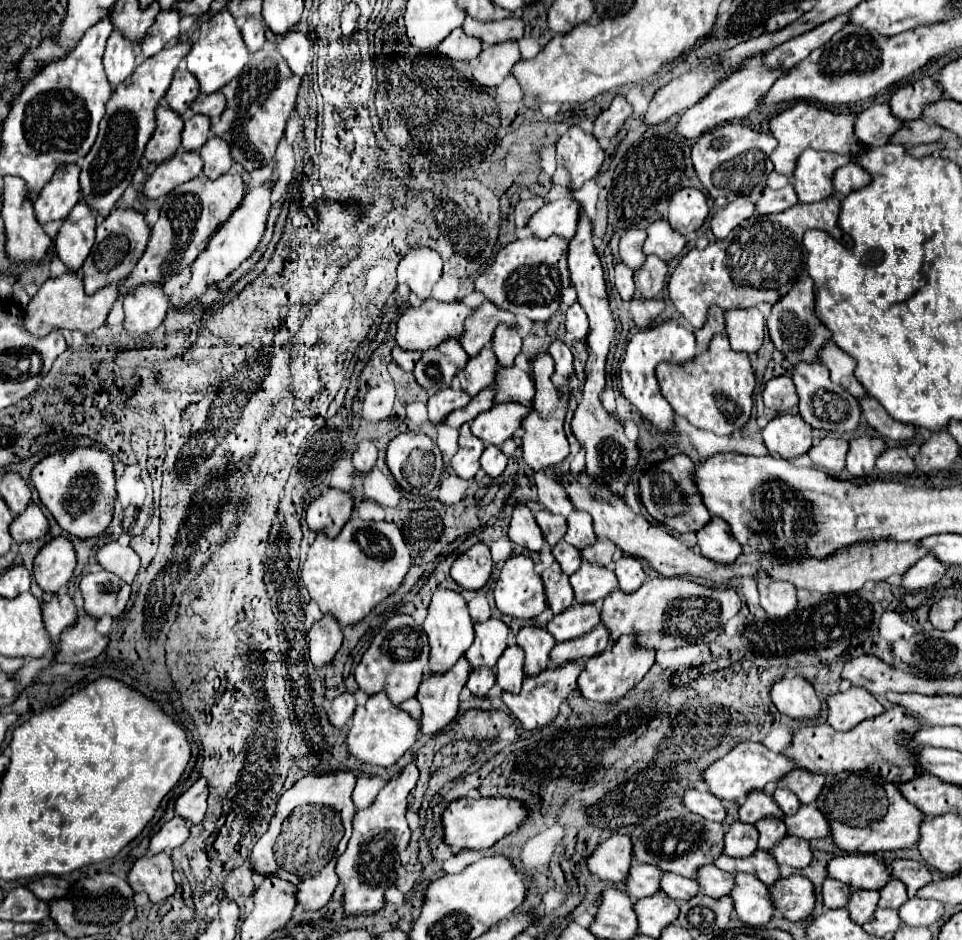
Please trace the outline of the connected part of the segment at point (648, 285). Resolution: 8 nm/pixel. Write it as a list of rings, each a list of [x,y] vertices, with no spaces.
[[[649,255],[645,265],[635,271],[635,287],[643,299],[657,299],[667,277],[667,263],[657,255]]]

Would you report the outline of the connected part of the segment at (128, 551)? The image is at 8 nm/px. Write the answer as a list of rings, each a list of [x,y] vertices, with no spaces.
[[[107,543],[99,549],[97,561],[103,565],[105,571],[119,575],[125,583],[131,583],[141,567],[139,555],[131,547],[123,547],[119,543]]]

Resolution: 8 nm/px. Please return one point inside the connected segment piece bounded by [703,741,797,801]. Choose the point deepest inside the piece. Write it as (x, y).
(750, 767)

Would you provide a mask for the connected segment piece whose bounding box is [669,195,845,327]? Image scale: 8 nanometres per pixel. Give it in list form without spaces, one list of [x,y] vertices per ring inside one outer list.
[[[835,195],[819,201],[819,203],[797,203],[795,207],[775,213],[775,215],[759,215],[753,221],[745,221],[743,225],[737,225],[731,233],[733,237],[727,237],[723,241],[715,241],[711,247],[705,249],[691,249],[683,259],[679,261],[677,269],[673,271],[669,279],[669,295],[675,303],[677,311],[687,319],[695,321],[697,327],[705,325],[707,311],[711,305],[721,307],[723,311],[729,309],[747,309],[755,307],[759,303],[777,303],[781,297],[789,293],[793,283],[805,273],[805,247],[803,247],[803,233],[809,229],[823,229],[835,239],[843,239],[845,233],[837,227],[841,203]]]

